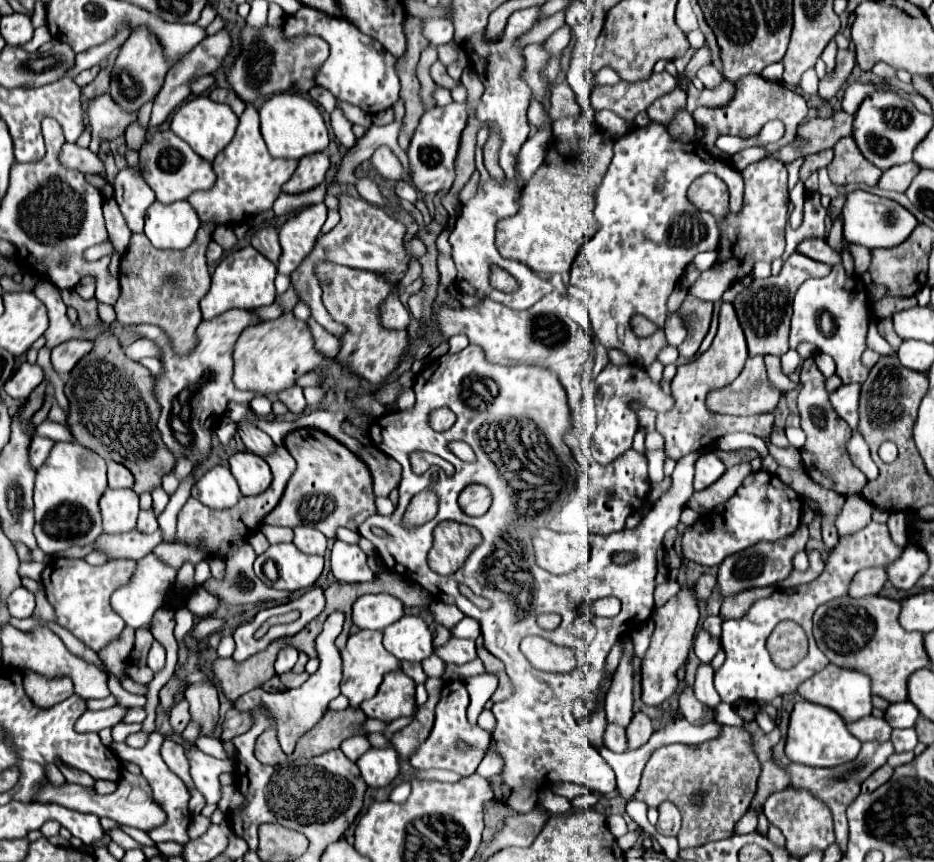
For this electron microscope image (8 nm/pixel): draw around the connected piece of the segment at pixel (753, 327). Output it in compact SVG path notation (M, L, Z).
M794 252L782 266L778 276L770 276L764 280L754 280L742 294L736 296L734 310L740 320L740 326L744 330L748 352L750 356L758 354L774 354L782 356L788 352L788 332L790 332L790 316L792 316L792 300L800 284L808 278L822 278L828 276L830 266L822 262L814 262L808 256L802 256L800 252Z

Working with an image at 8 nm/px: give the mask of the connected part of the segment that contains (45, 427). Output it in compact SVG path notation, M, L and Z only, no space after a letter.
M44 420L44 422L36 428L36 432L38 432L38 436L46 436L46 438L50 438L50 440L66 440L66 442L72 442L72 440L74 440L72 434L70 434L70 430L68 430L66 426L56 424L56 422L52 422L52 420Z

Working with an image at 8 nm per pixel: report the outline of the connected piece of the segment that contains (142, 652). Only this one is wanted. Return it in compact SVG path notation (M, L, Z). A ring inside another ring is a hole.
M136 630L136 644L132 650L132 660L136 664L146 664L146 656L148 656L152 642L154 642L154 638L148 630Z

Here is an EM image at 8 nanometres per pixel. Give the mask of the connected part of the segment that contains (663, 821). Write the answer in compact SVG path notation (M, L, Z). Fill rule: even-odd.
M662 802L658 806L658 812L660 812L660 818L656 824L656 832L660 832L662 836L676 836L682 826L682 816L678 808L672 802Z

